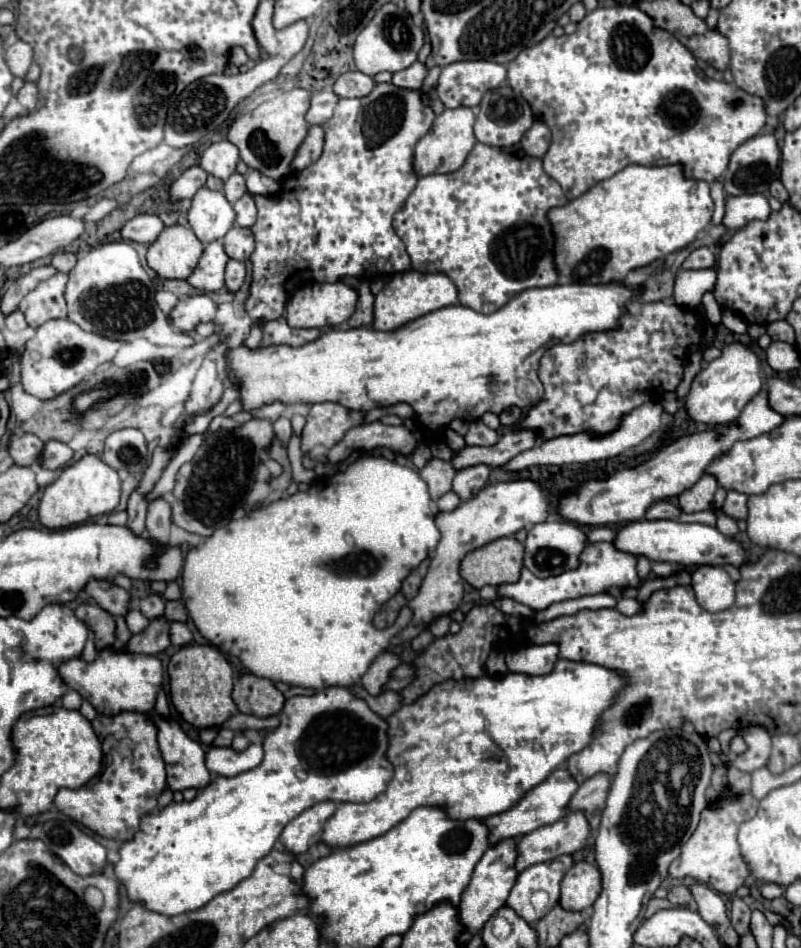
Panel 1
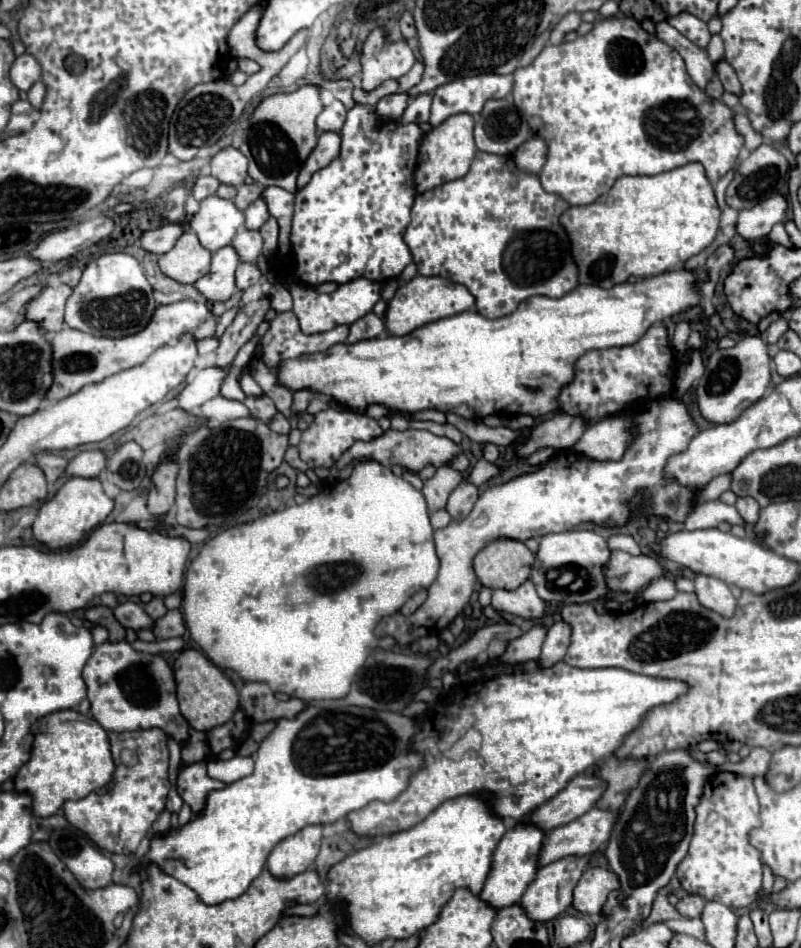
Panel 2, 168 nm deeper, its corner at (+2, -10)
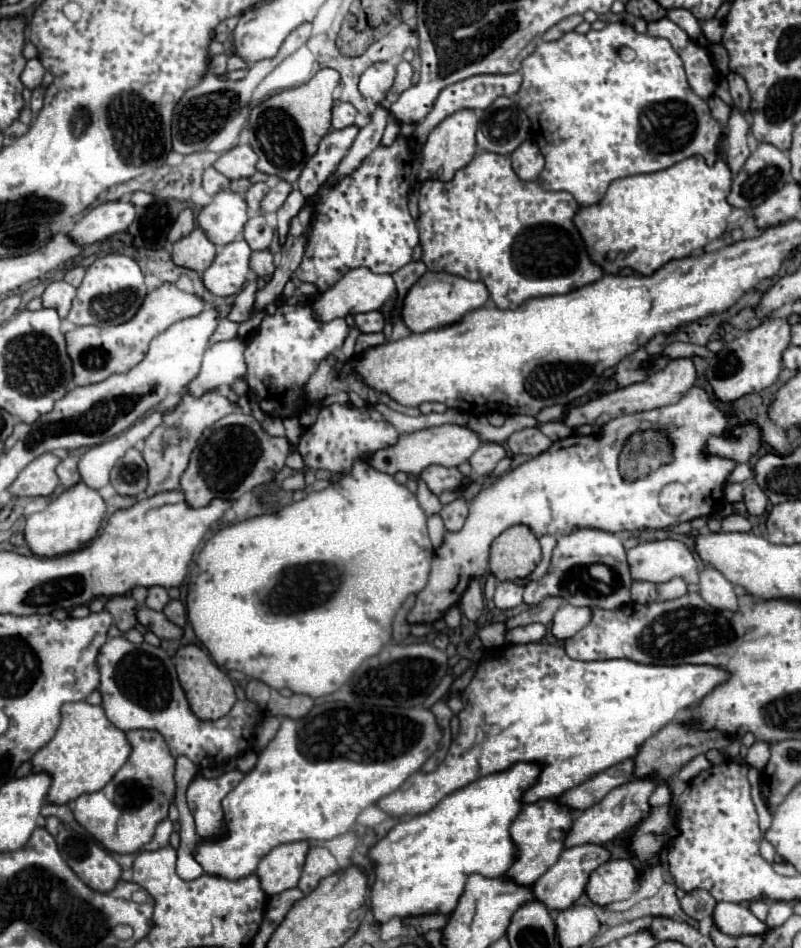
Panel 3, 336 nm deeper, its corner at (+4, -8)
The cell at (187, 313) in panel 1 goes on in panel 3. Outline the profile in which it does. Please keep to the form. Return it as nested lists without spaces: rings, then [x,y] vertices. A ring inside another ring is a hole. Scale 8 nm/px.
[[[164,282],[162,286],[146,294],[142,306],[128,322],[118,324],[118,326],[106,326],[106,328],[78,326],[76,330],[66,334],[68,352],[74,364],[74,384],[88,386],[94,382],[102,382],[112,374],[128,372],[146,356],[148,344],[154,336],[170,328],[174,322],[200,314],[204,308],[206,308],[206,302],[200,296],[182,292],[174,284]]]

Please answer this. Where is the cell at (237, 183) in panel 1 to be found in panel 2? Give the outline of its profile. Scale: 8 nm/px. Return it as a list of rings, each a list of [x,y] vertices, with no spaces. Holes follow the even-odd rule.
[[[240,184],[236,190],[238,190],[238,194],[234,198],[234,204],[236,204],[238,210],[244,210],[248,204],[258,200],[260,194],[262,194],[262,186],[258,186],[258,184],[250,184],[250,186],[248,184]]]

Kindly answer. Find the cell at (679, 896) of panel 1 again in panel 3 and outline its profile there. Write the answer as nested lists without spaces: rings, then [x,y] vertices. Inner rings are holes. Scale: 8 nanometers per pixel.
[[[692,890],[692,892],[688,892],[680,900],[680,904],[682,904],[682,910],[690,918],[694,918],[694,920],[702,920],[706,916],[712,916],[712,912],[716,908],[716,900],[706,890]]]

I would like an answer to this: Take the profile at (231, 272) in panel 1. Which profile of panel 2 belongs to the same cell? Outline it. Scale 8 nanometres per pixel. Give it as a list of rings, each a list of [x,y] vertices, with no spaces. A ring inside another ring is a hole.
[[[240,264],[238,266],[238,270],[236,270],[236,286],[240,290],[250,288],[258,280],[260,280],[260,270],[254,264]]]

